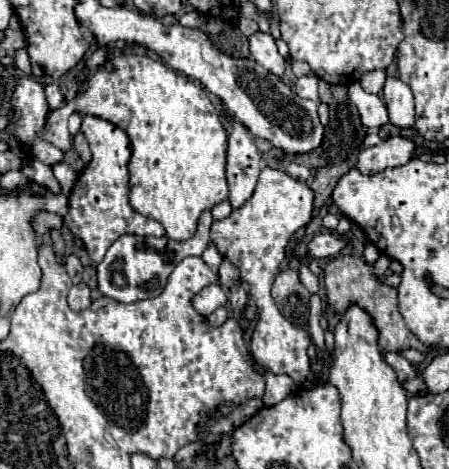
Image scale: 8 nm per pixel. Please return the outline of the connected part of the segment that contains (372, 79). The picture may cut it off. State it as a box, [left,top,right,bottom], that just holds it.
[360,70,386,94]

